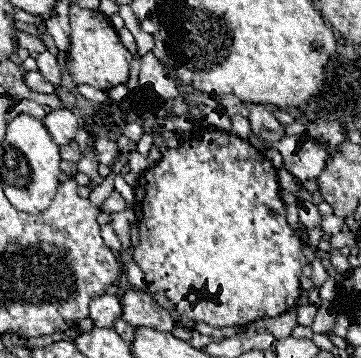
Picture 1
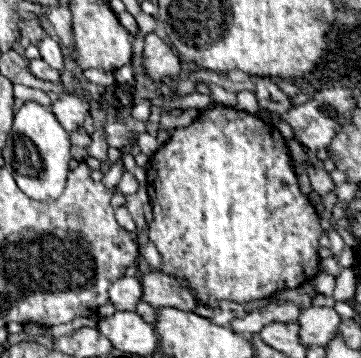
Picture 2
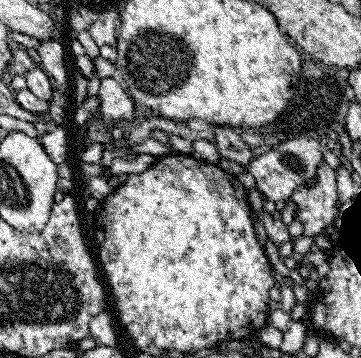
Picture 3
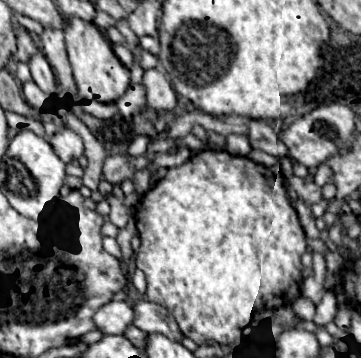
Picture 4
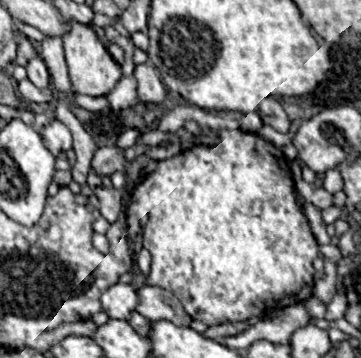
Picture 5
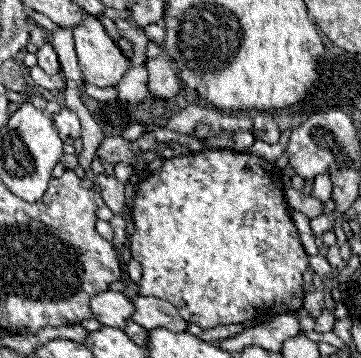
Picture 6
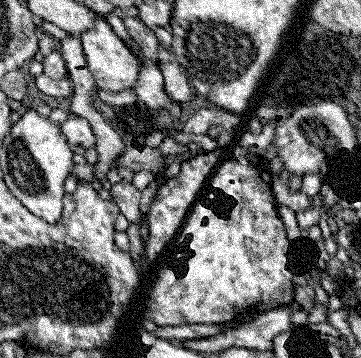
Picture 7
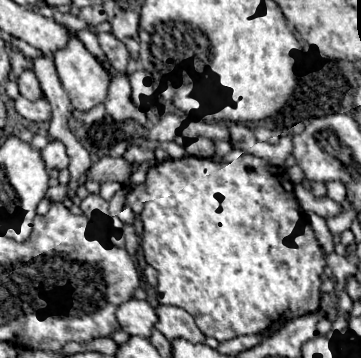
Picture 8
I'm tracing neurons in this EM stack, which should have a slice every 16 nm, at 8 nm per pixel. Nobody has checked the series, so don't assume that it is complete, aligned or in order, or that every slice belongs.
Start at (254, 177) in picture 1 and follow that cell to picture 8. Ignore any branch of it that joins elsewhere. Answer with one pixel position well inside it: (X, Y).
(228, 247)

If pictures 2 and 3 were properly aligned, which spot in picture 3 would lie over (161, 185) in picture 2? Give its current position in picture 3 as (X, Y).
(111, 229)

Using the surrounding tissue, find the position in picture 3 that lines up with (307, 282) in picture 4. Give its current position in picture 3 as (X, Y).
(275, 314)

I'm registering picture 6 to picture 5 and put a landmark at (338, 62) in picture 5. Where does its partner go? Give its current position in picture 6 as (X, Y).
(324, 74)

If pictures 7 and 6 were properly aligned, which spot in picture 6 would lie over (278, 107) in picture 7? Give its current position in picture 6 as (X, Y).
(295, 117)

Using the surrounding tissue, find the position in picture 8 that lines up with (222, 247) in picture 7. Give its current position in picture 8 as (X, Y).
(247, 256)

